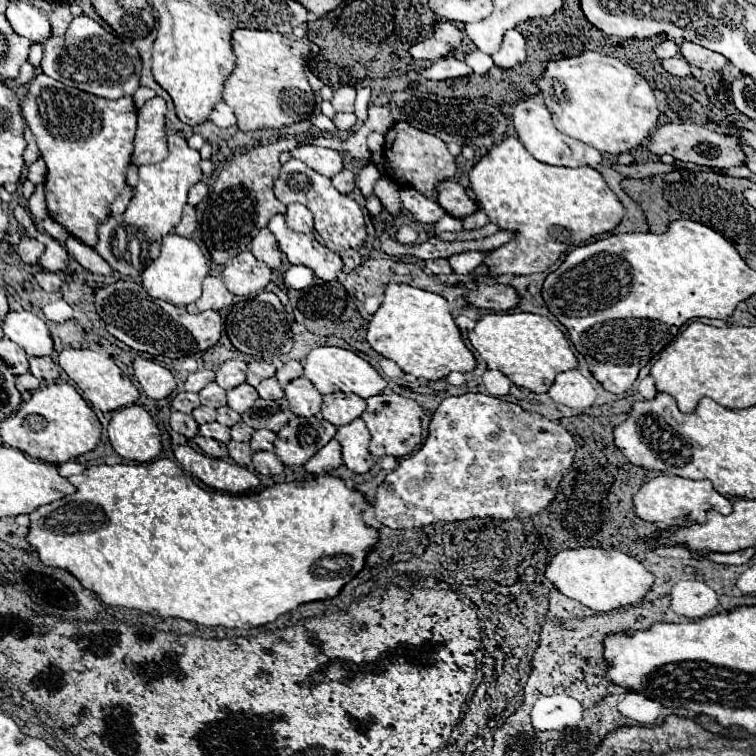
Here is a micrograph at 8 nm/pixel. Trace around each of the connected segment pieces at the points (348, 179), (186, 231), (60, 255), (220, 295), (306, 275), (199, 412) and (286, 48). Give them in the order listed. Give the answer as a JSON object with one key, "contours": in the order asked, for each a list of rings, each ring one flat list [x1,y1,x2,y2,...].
{"contours":[[[343,169,341,173,337,173,331,181,333,181,333,187,335,187,339,193,349,195,349,193,355,189,355,175,353,175,353,171,349,171,349,169]],[[185,205,185,209,183,209,183,219,181,219,181,223,175,227,175,233,183,235,183,237,191,237,191,233,195,231,195,223,197,223,195,207,193,207,193,205]],[[39,233,37,239,43,241,43,245,45,245,45,253,43,253,41,259,39,259,41,267,43,267,45,271,65,271,65,269,67,269,67,263,69,263,69,253,67,253,67,249,65,249,57,239,53,239,53,237,49,237,49,235]],[[209,275,203,281,203,295,199,297,199,301,191,303,187,307,187,311,189,313,201,313,201,311,207,311,207,309,219,311,219,309,231,305,231,301,233,301,233,295,227,291,225,283,219,277]],[[305,265,289,267,289,271,285,273,285,283,293,289,303,289,303,287,311,285,311,279,313,279,313,271,307,269]],[[201,405,199,409,195,409,191,415,195,417,195,421,197,421,199,425,203,425,203,423,207,423,207,421,215,421,215,411,213,411,213,409,207,409,205,405]],[[237,29,233,31,233,53,237,55,237,67,225,83,223,101,233,109,237,117,237,127,241,131,255,131,255,129,281,129,293,123,307,119,315,109,315,95,309,87,307,75,303,71,303,59,311,53,305,41,293,41,283,37,281,33,273,31,257,31,257,29]]]}

